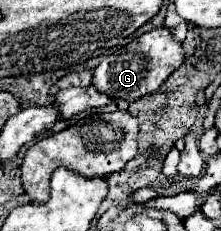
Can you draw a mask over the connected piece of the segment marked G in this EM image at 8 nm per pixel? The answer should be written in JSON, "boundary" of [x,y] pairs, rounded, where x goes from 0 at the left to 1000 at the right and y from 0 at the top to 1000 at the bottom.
{"boundary":[[[701,117],[575,186],[548,229],[484,238],[421,307],[421,368],[511,429],[611,437],[638,411],[710,394],[719,368],[828,273],[828,247],[828,195],[783,169],[774,134],[756,117]]]}

